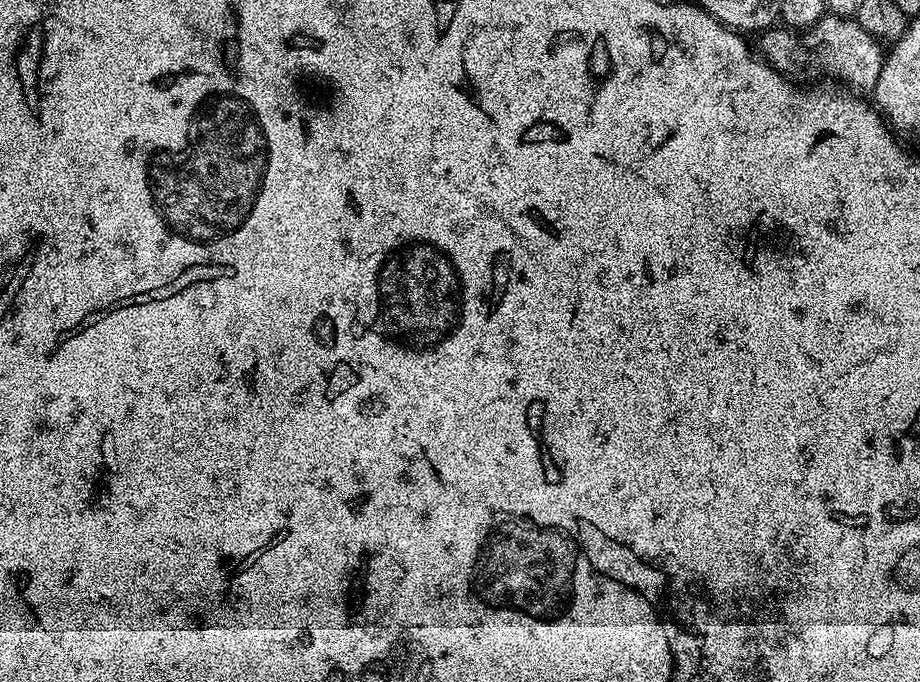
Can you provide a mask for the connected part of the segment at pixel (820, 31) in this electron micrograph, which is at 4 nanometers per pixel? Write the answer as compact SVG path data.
M825 14L801 35L804 36L801 40L796 36L799 35L787 26L773 26L759 33L759 51L763 59L785 74L793 74L799 68L809 68L816 76L822 75L824 68L828 72L837 72L856 94L868 94L875 89L886 52L881 41L868 34L855 18Z

